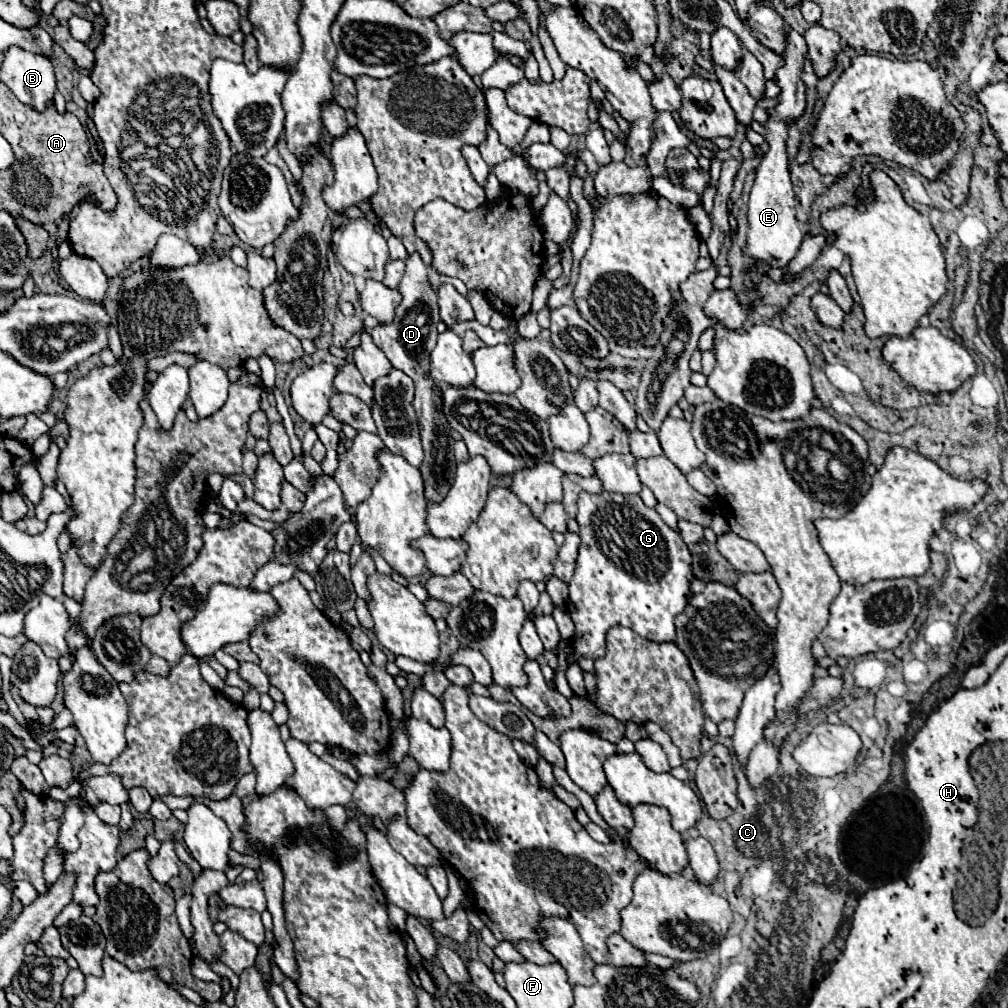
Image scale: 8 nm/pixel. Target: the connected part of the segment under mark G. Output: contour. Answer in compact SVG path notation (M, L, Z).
M580 492L578 496L578 514L576 522L580 524L580 554L576 560L574 576L568 584L570 588L570 604L576 608L576 612L570 612L572 622L576 626L570 662L574 664L580 658L580 668L584 672L594 674L594 664L588 658L602 658L606 654L606 632L608 628L620 624L632 628L636 634L640 634L646 640L652 642L672 642L676 638L674 618L684 612L688 600L690 600L690 564L692 556L688 552L688 546L682 542L680 534L666 526L662 518L656 514L654 508L648 508L640 496L624 496L624 494L612 494L612 492L600 492L600 494L588 494Z

